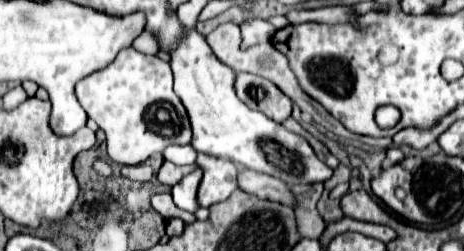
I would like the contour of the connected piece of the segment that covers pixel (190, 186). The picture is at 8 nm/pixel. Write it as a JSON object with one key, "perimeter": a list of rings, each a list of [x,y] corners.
{"perimeter":[[[195,168],[191,174],[183,176],[171,190],[173,200],[179,208],[187,210],[187,212],[195,212],[199,208],[197,204],[197,186],[201,182],[201,168]]]}

